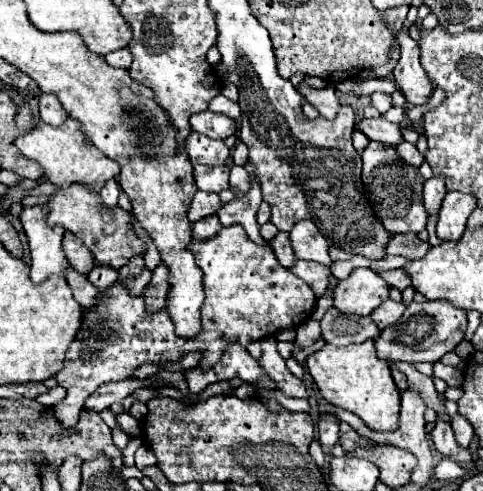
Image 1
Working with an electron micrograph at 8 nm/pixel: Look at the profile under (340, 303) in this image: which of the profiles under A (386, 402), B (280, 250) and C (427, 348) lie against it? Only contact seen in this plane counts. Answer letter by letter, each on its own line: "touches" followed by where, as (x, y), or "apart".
A: apart
B: apart
C: apart

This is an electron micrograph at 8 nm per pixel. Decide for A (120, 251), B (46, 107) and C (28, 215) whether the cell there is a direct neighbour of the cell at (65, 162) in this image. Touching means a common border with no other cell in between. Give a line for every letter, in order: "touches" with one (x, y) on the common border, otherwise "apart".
A: touches (80, 184)
B: touches (53, 125)
C: apart

